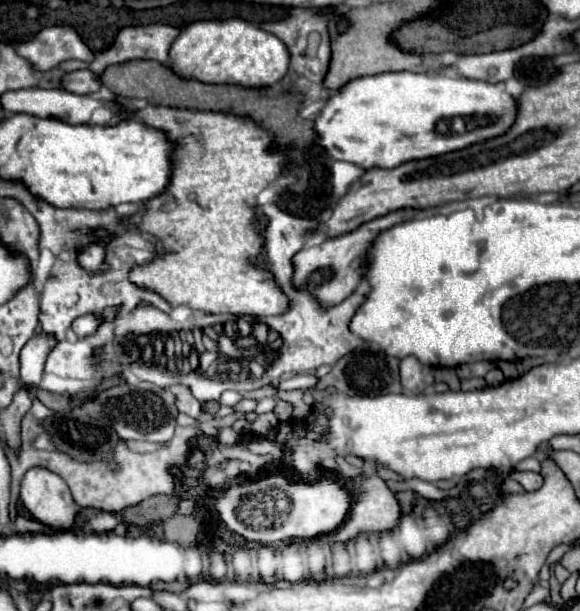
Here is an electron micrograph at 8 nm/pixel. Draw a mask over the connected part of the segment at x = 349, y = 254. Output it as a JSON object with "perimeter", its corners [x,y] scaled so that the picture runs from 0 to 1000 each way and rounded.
{"perimeter":[[[698,340],[698,344],[684,344],[684,347],[674,347],[667,354],[657,354],[657,357],[647,357],[633,367],[622,367],[619,373],[612,373],[609,380],[598,380],[584,390],[564,390],[564,393],[553,393],[550,399],[536,403],[536,406],[526,406],[526,409],[516,409],[505,422],[502,422],[502,432],[505,432],[505,455],[502,455],[502,465],[505,471],[512,475],[526,475],[557,501],[557,504],[571,504],[571,501],[581,501],[584,494],[591,494],[612,471],[616,465],[622,462],[626,455],[626,419],[629,419],[629,409],[633,403],[640,399],[640,393],[647,390],[647,383],[653,383],[657,376],[667,376],[702,357],[712,357],[719,350],[719,344],[709,344],[709,340]]]}

